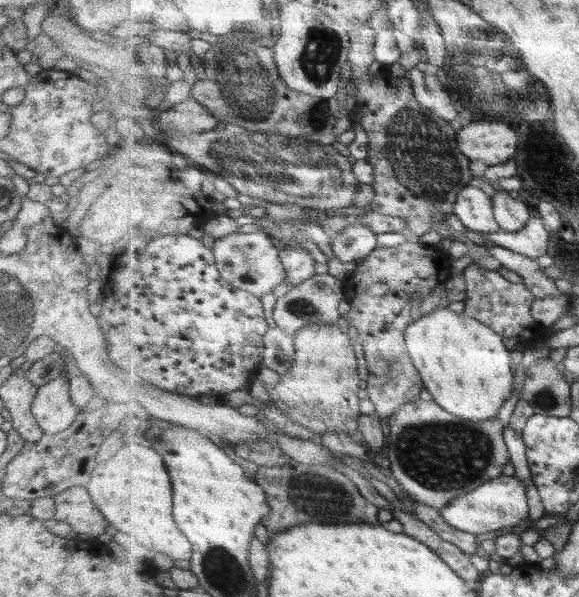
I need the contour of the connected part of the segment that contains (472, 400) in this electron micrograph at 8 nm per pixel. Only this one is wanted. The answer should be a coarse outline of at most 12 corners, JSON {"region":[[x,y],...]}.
{"region":[[435,309],[407,346],[436,403],[490,421],[514,397],[506,337]]}

